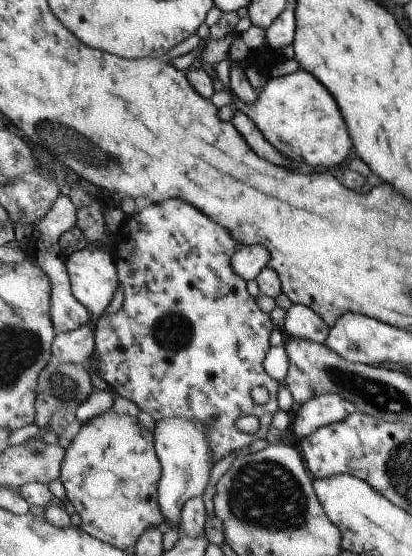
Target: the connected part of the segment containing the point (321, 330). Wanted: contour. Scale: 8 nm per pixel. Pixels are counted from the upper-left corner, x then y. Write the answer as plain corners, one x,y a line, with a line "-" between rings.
293,304
285,316
282,331
285,336
301,338
324,343
330,332
330,327
305,304

